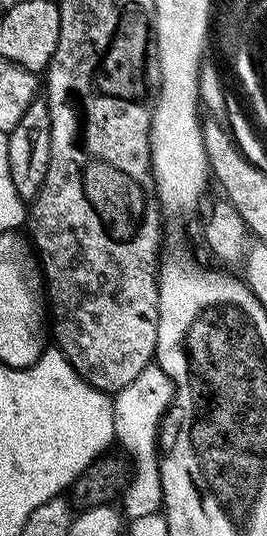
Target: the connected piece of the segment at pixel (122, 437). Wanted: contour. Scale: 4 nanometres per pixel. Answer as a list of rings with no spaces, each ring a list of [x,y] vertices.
[[[149,364],[129,383],[128,387],[114,394],[112,398],[113,427],[115,441],[130,455],[132,471],[125,490],[122,492],[122,512],[132,520],[151,515],[162,510],[163,488],[161,487],[158,461],[159,426],[171,405],[175,386],[159,365]]]

